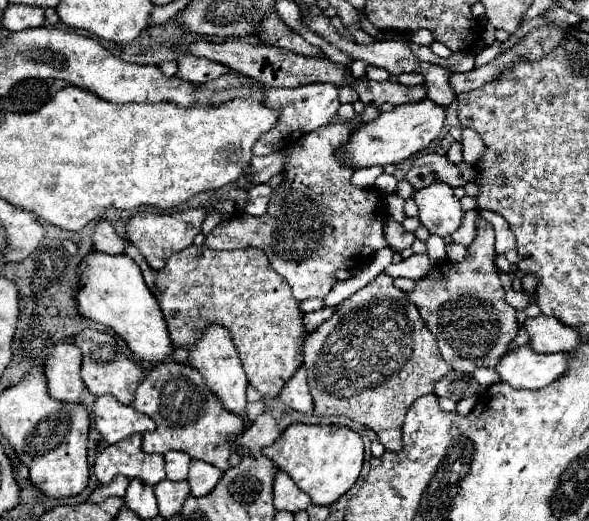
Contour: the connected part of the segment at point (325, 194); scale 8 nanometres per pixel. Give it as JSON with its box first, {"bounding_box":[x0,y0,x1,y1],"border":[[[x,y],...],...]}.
{"bounding_box":[206,123,388,301],"border":[[[328,123],[326,127],[320,127],[318,131],[310,135],[302,135],[300,141],[296,141],[292,147],[286,149],[286,167],[282,171],[282,183],[274,189],[270,197],[270,207],[264,215],[240,215],[238,219],[230,219],[224,225],[218,225],[212,233],[206,237],[206,247],[210,249],[244,249],[244,247],[258,247],[266,251],[272,267],[288,281],[292,287],[292,293],[298,301],[318,297],[324,299],[324,295],[332,289],[336,283],[334,271],[338,269],[362,269],[370,263],[370,257],[378,251],[388,247],[384,239],[384,227],[386,227],[386,207],[384,197],[376,189],[360,189],[352,185],[352,173],[350,167],[342,167],[338,159],[334,159],[334,151],[342,147],[346,139],[360,127],[360,123]]]}

